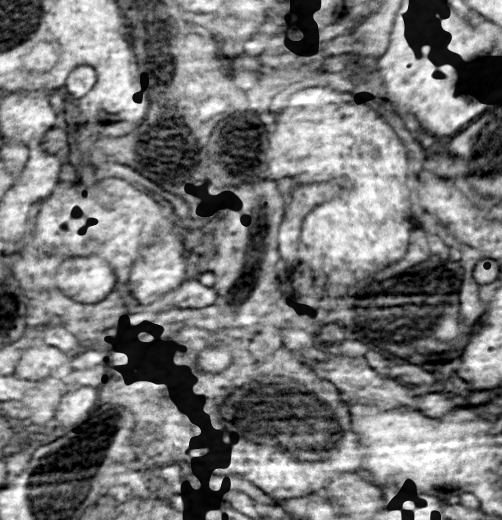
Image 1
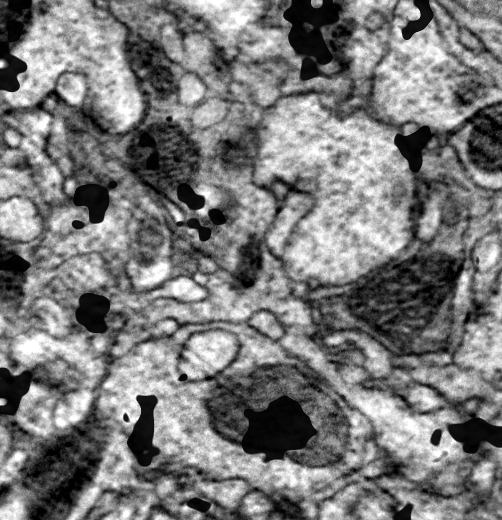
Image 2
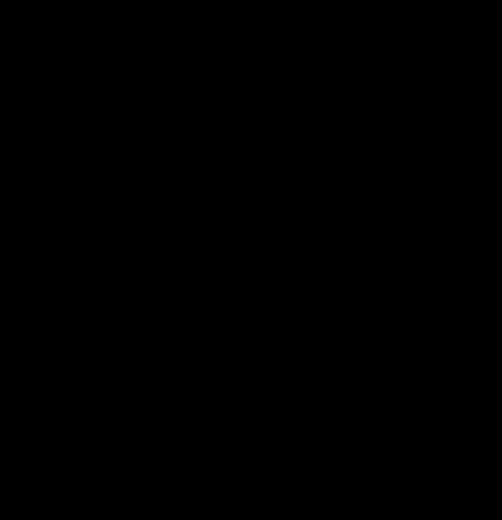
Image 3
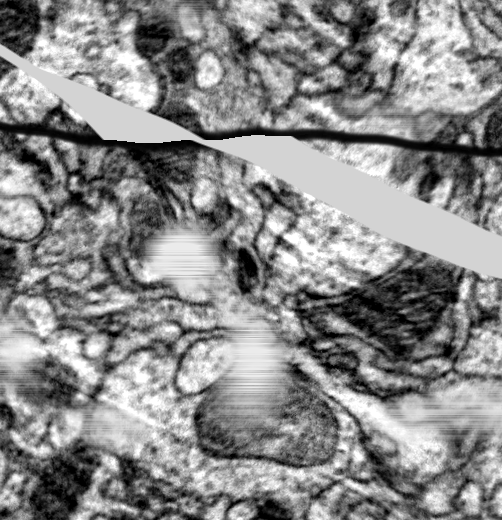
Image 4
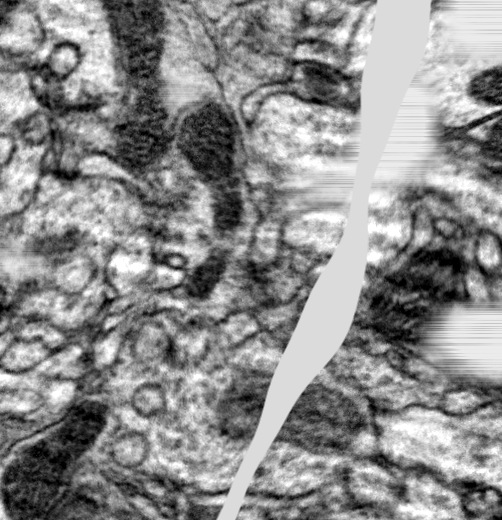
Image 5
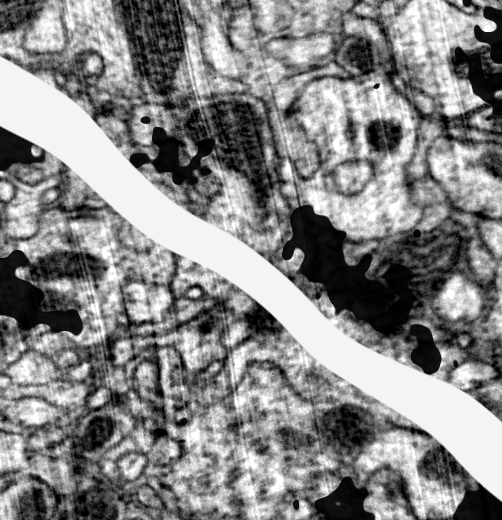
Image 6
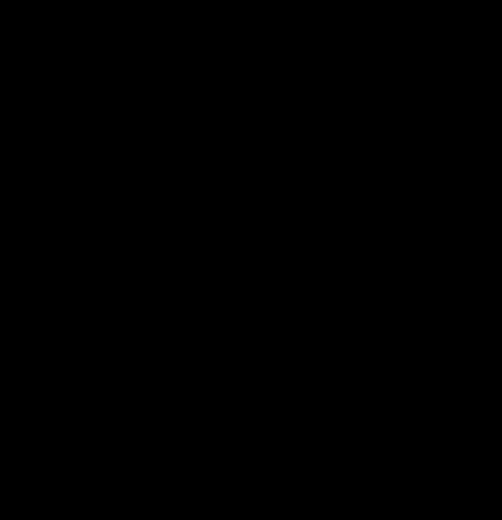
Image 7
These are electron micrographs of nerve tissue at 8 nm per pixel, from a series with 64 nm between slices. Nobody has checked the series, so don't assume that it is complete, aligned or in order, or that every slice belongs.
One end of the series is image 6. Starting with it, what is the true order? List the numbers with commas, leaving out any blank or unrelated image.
6, 5, 1, 2, 4

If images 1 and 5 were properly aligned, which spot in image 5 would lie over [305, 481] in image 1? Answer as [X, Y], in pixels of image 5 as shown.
[324, 474]

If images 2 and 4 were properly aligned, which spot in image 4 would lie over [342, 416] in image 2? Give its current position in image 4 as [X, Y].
[330, 417]

